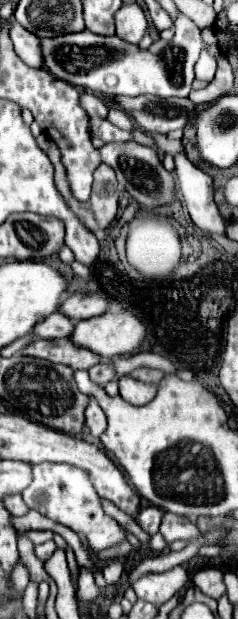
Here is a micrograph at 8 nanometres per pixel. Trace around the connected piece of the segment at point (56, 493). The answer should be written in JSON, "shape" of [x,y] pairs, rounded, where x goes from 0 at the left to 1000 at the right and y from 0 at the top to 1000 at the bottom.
{"shape":[[[218,746],[151,750],[134,759],[134,779],[118,788],[101,788],[92,805],[118,814],[118,821],[160,824],[168,830],[303,853],[328,863],[353,863],[395,892],[496,882],[529,872],[529,853],[504,850],[479,837],[437,830],[420,801],[403,798],[378,766],[336,756],[286,750],[218,750]]]}

